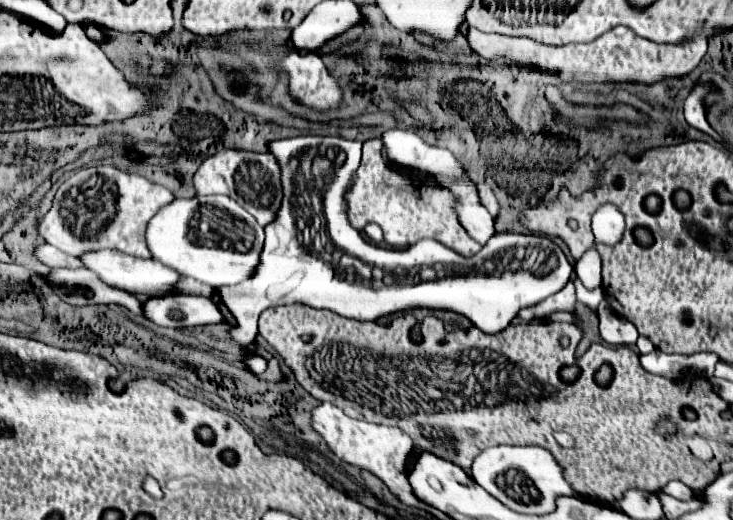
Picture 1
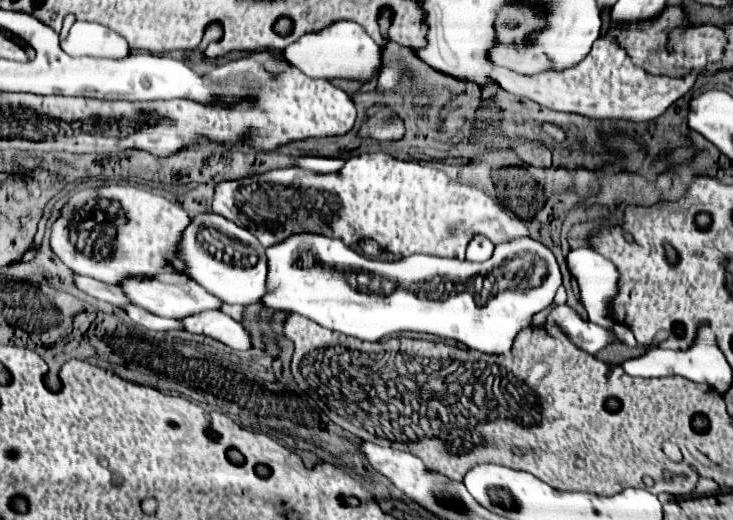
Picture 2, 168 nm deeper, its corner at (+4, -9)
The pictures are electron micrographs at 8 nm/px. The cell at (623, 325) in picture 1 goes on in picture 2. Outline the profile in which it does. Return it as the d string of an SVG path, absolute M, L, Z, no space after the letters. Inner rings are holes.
M569 306L553 308L547 316L547 322L561 326L565 330L565 334L571 338L571 342L589 354L597 354L603 346L607 346L609 342L615 340L615 334L611 328L601 328L593 322L583 320Z

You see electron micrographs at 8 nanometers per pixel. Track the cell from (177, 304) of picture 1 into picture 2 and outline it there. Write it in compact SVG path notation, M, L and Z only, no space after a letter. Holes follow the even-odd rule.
M201 312L195 316L183 318L181 322L185 324L185 330L189 330L193 334L211 336L211 338L227 344L233 350L251 348L251 334L245 330L245 326L223 312Z

